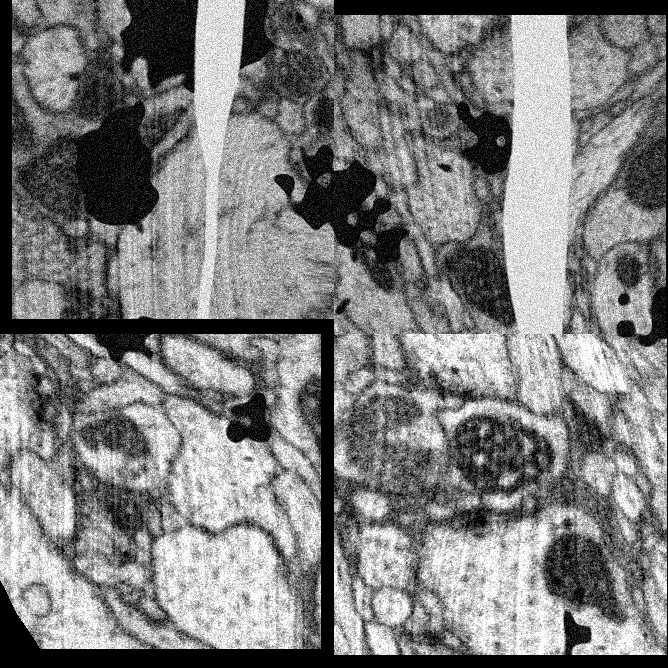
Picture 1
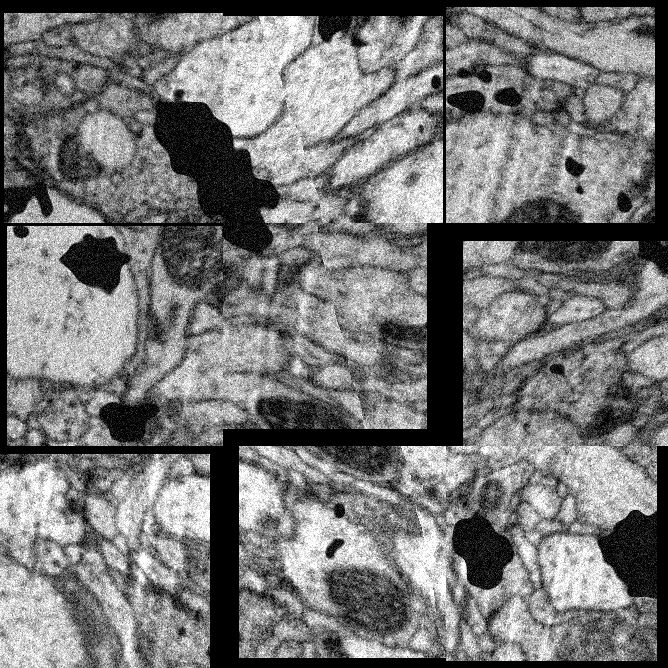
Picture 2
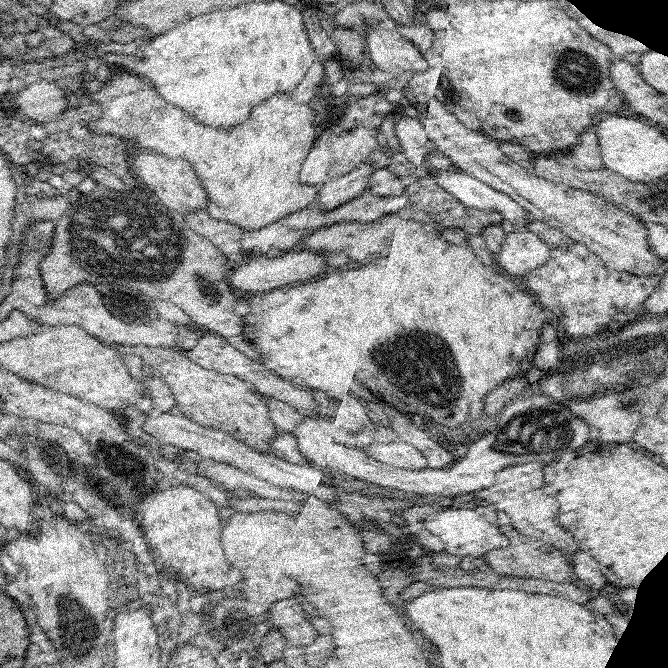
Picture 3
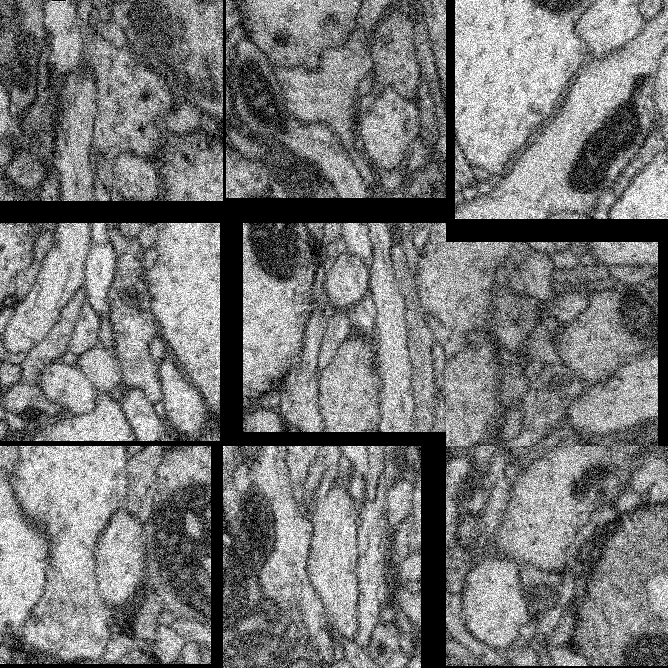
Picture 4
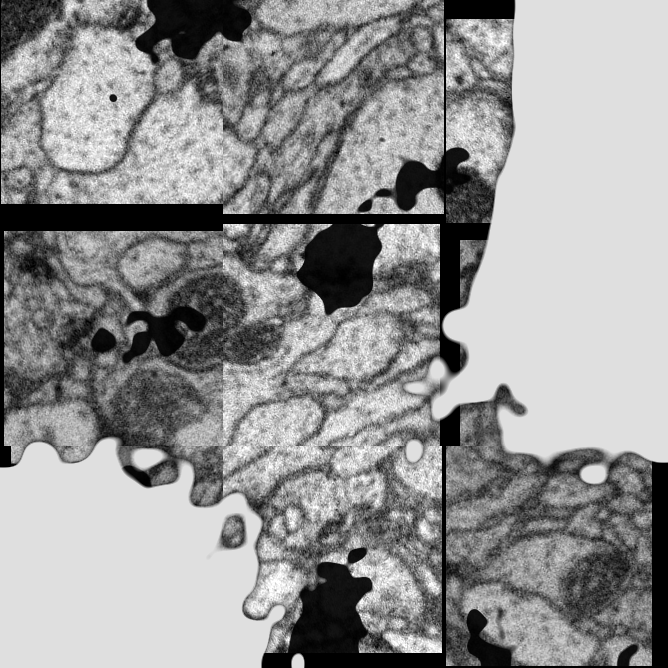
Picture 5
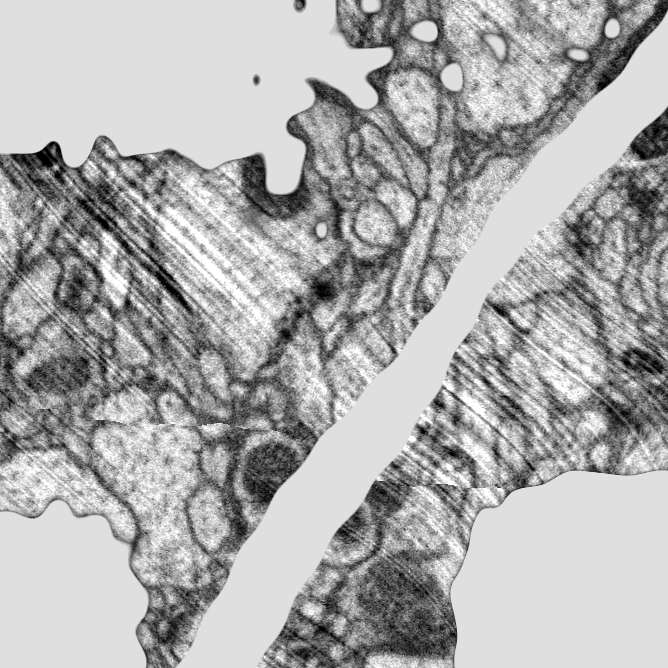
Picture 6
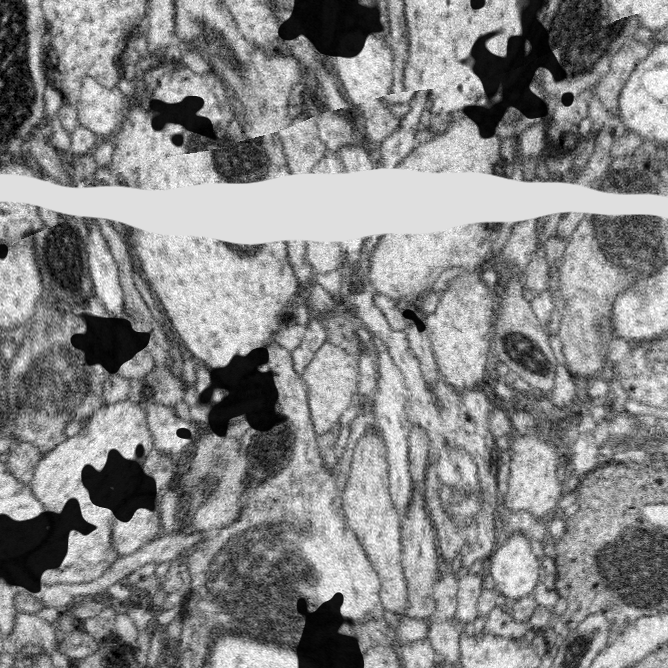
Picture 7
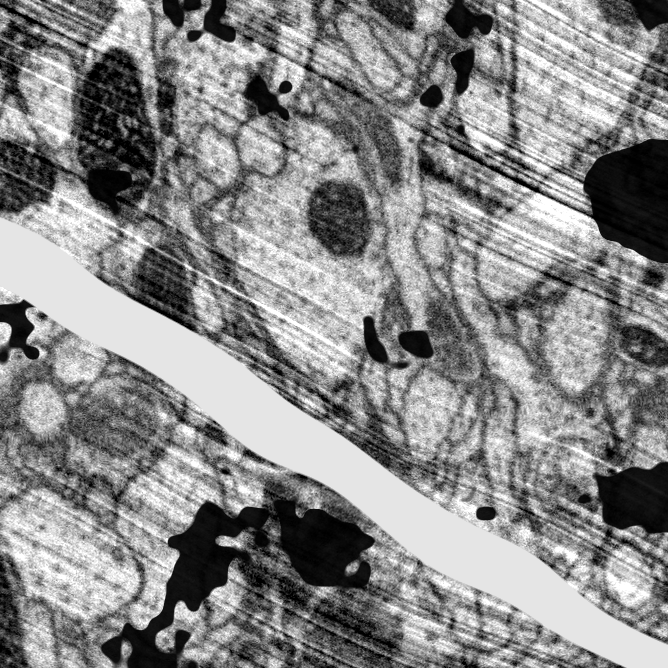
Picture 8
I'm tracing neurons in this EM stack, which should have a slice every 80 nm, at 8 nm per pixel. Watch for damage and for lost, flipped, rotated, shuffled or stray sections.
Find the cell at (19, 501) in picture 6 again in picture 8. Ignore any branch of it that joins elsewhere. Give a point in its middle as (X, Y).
(64, 556)

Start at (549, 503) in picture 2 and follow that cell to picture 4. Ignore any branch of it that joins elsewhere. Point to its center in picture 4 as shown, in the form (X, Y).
(531, 280)

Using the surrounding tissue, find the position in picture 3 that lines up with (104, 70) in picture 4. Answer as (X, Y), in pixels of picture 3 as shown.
(627, 279)

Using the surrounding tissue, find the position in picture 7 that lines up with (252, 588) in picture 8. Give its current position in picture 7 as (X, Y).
(160, 527)

